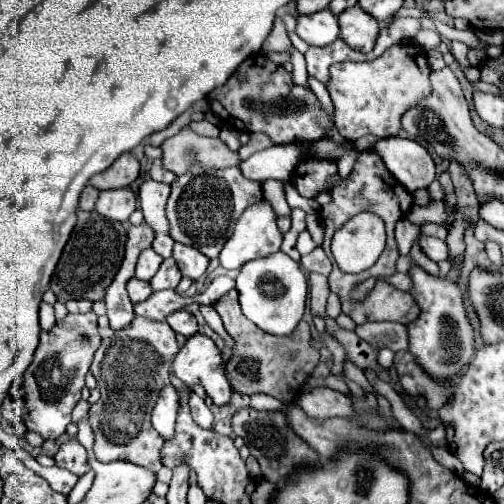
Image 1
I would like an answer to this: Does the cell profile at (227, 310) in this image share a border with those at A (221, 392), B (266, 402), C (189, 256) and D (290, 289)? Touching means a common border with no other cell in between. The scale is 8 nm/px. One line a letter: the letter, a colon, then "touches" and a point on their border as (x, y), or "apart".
A: touches (227, 377)
B: touches (270, 395)
C: apart
D: touches (258, 326)

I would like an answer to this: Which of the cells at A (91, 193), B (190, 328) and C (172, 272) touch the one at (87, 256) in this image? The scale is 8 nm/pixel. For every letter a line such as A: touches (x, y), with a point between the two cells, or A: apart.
A: touches (85, 210)
B: apart
C: apart

